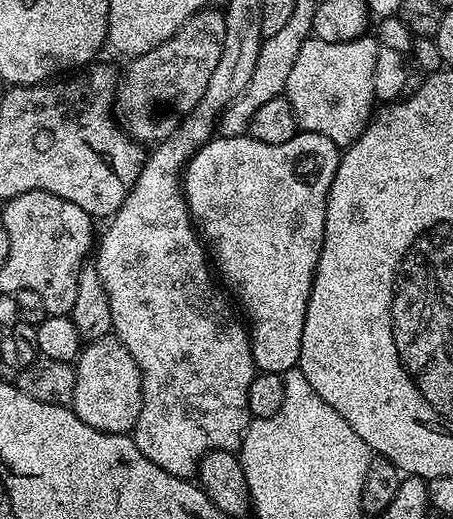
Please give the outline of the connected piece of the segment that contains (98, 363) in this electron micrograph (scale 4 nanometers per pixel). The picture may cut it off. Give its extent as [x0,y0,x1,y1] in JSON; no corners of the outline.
[69,334,143,436]

